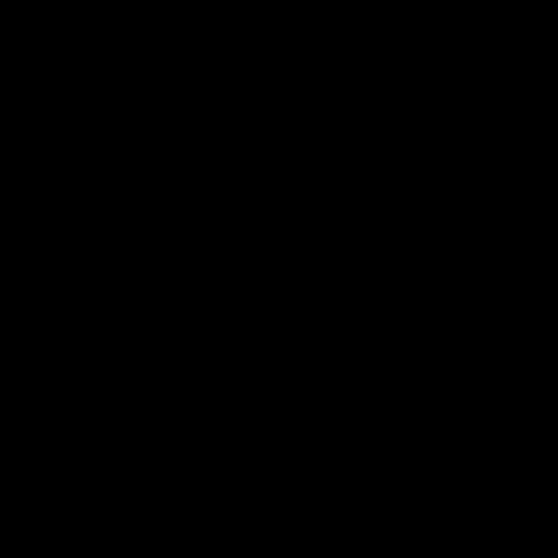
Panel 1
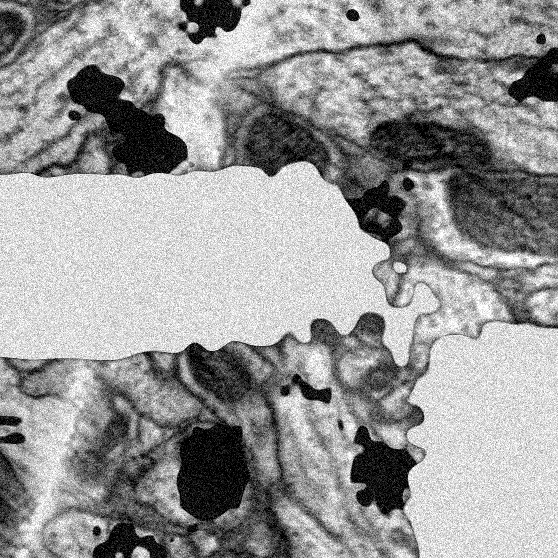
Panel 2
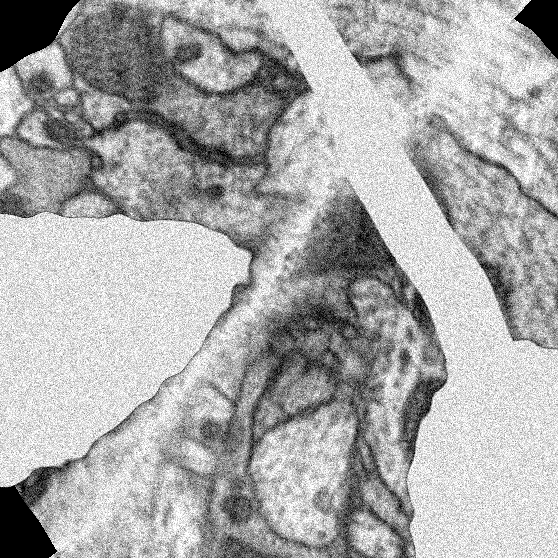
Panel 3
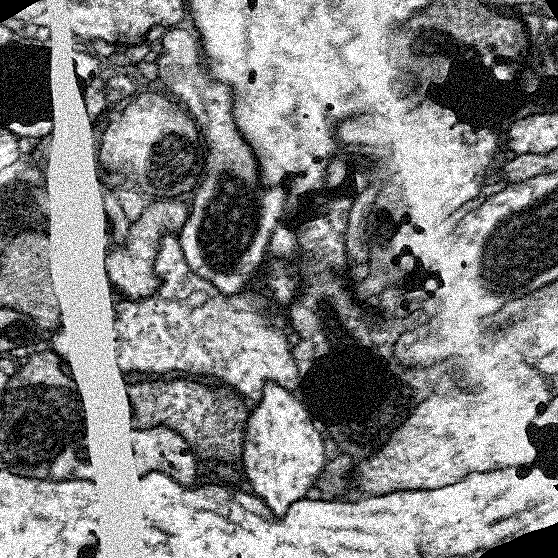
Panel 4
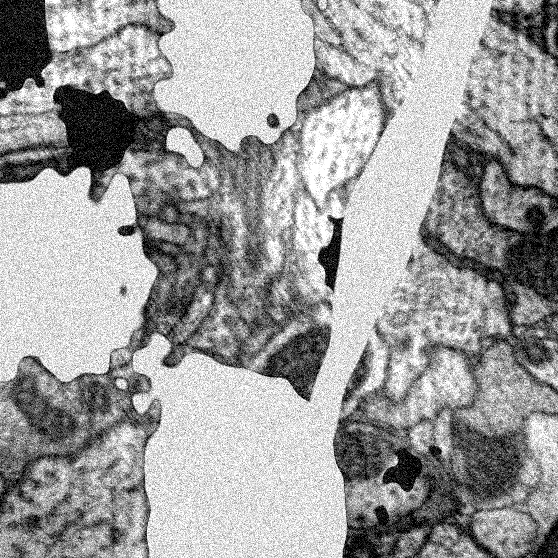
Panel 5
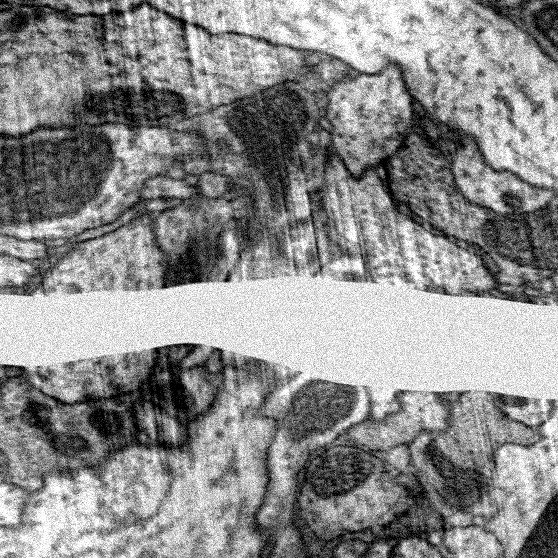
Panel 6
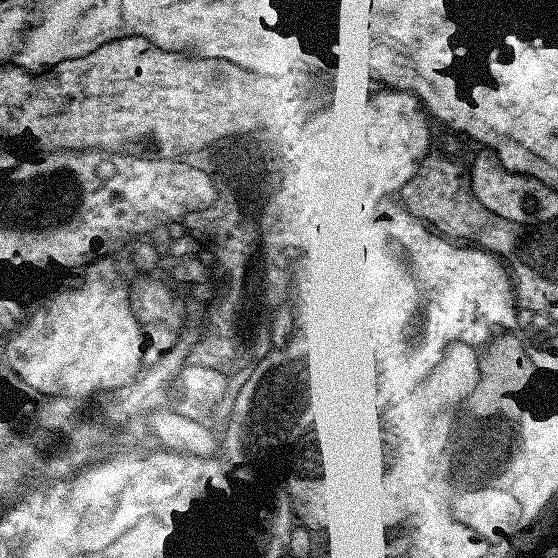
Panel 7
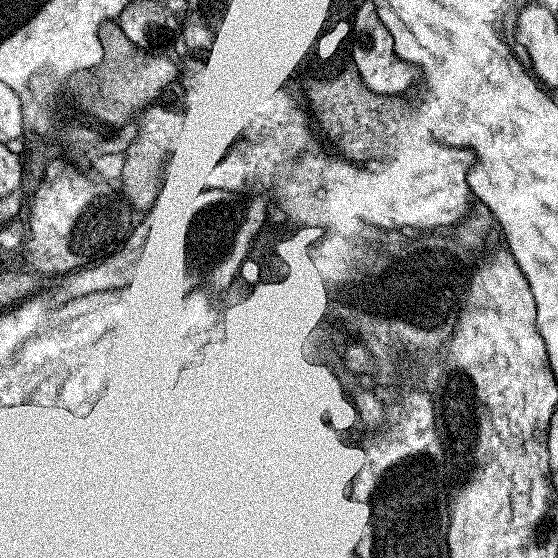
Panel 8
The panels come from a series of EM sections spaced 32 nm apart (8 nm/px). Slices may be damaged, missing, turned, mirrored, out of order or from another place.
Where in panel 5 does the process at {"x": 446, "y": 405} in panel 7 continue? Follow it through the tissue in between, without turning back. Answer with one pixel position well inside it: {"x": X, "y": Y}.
{"x": 450, "y": 384}

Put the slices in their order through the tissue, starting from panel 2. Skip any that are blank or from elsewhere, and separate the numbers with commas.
2, 8, 6, 4, 5, 3, 7

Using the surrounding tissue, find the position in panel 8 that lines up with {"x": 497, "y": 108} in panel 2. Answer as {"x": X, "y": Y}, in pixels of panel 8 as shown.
{"x": 506, "y": 488}

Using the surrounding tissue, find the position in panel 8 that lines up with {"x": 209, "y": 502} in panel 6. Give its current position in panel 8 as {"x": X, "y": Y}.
{"x": 76, "y": 352}

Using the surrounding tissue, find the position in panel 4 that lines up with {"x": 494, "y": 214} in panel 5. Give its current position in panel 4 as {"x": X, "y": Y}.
{"x": 164, "y": 434}

